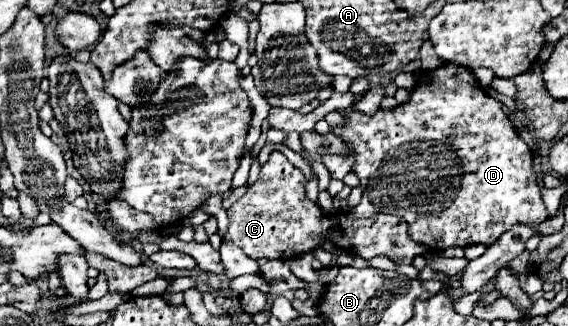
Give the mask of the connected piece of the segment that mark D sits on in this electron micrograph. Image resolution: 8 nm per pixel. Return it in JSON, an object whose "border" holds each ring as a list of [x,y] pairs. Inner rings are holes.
{"border":[[[443,63],[419,77],[407,103],[389,111],[379,109],[373,117],[359,111],[345,115],[345,123],[333,127],[333,133],[347,145],[341,155],[355,153],[351,171],[361,181],[363,201],[351,209],[353,219],[371,217],[375,213],[395,213],[407,221],[409,237],[431,251],[477,243],[489,245],[517,223],[543,223],[549,215],[535,181],[533,153],[511,121],[501,117],[501,111],[503,105],[477,85],[467,67]],[[435,143],[441,145],[439,153],[435,153]]]}

